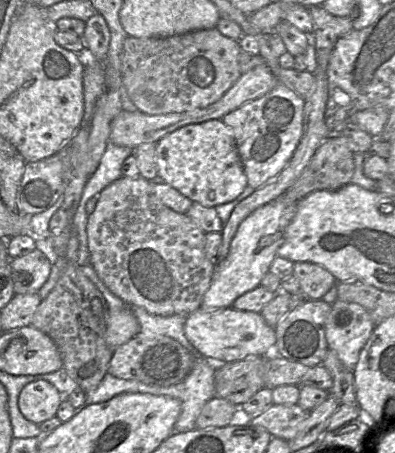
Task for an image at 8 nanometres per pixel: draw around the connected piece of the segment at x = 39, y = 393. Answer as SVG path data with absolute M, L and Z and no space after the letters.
M36 380L26 384L18 398L18 406L23 416L40 424L56 416L64 396L46 380Z

